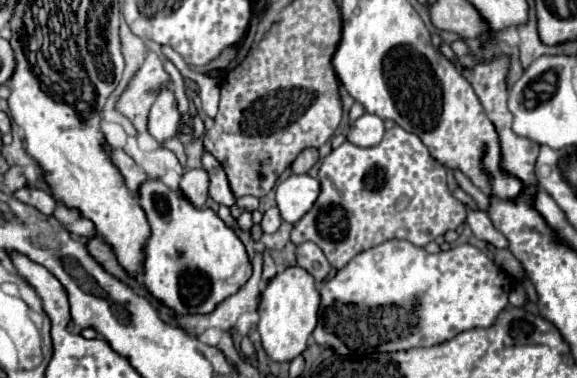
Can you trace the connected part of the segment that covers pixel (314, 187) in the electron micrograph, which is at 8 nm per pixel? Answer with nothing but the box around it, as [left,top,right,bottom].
[276,174,320,224]

